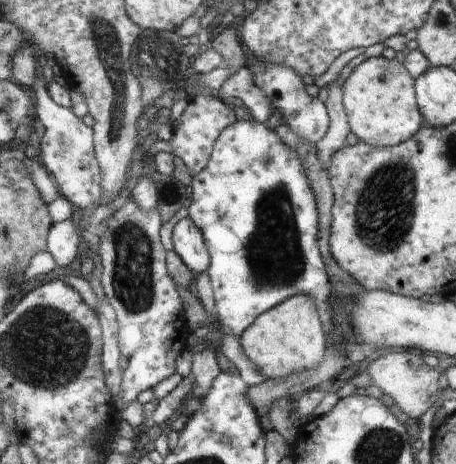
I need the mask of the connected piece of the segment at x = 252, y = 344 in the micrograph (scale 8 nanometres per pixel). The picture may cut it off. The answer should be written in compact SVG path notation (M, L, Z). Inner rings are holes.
M293 295L273 310L267 310L240 335L240 345L245 358L265 380L285 379L303 369L315 369L323 361L326 334L314 299L310 295Z

